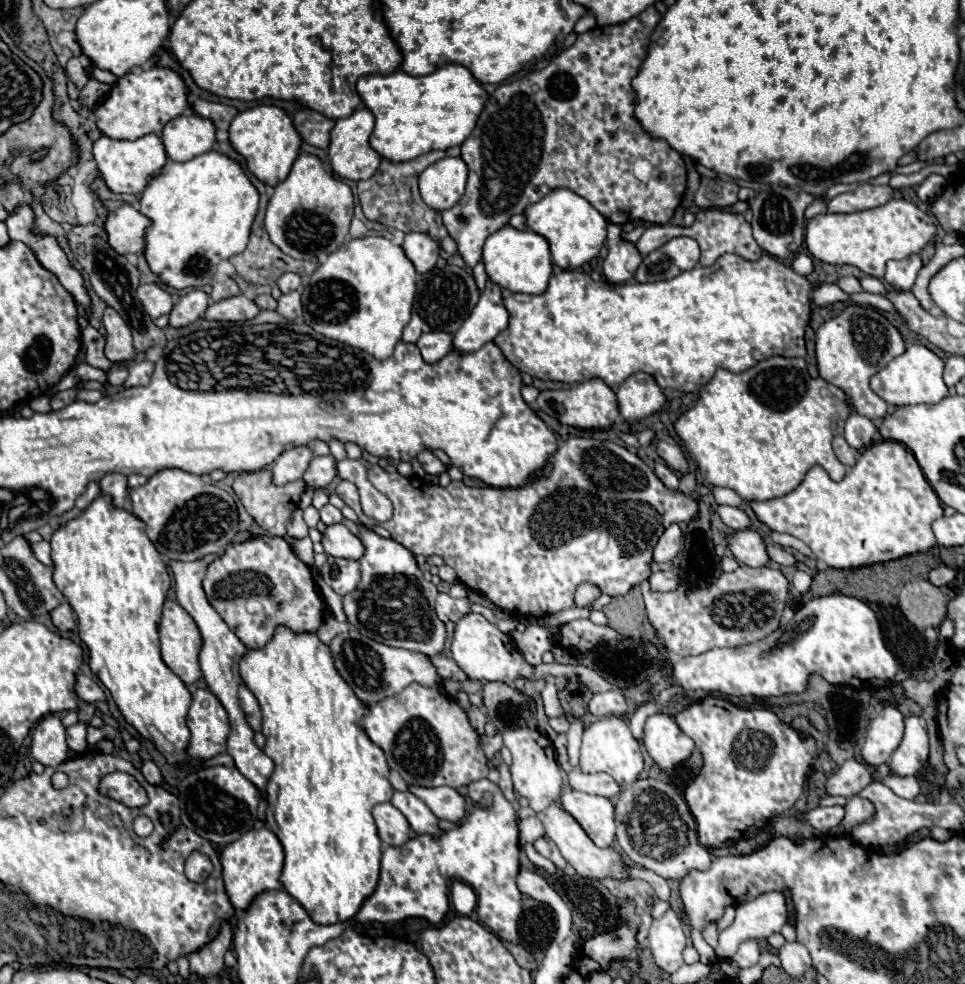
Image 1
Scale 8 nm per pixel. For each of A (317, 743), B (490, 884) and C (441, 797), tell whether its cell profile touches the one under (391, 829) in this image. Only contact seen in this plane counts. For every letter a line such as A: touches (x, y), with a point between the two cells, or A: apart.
A: touches (375, 822)
B: touches (397, 845)
C: apart

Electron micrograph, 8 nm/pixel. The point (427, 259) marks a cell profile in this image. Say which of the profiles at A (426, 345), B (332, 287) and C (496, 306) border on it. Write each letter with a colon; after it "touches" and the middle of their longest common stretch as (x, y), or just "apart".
A: apart
B: touches (408, 257)
C: apart

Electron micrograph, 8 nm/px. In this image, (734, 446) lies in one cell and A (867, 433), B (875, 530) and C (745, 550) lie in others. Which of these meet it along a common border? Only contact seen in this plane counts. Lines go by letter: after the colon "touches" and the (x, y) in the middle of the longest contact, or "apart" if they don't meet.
A: touches (845, 422)
B: touches (802, 481)
C: apart

